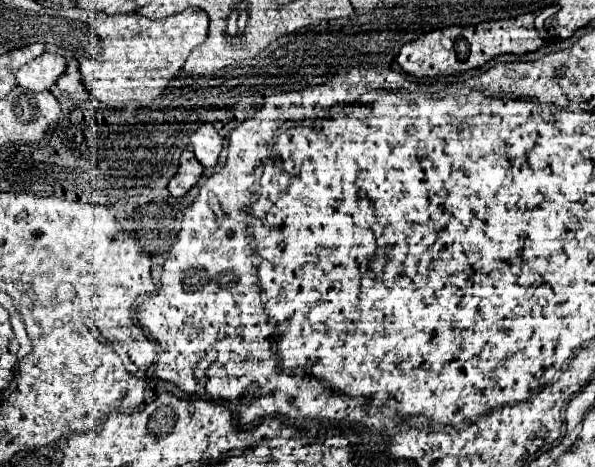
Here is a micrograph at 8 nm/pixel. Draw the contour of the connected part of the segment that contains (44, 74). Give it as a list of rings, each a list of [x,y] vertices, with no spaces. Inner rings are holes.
[[[45,52],[33,62],[27,62],[25,66],[19,68],[17,72],[17,84],[23,88],[29,88],[33,92],[43,92],[49,90],[57,78],[65,72],[65,58],[61,54]]]

